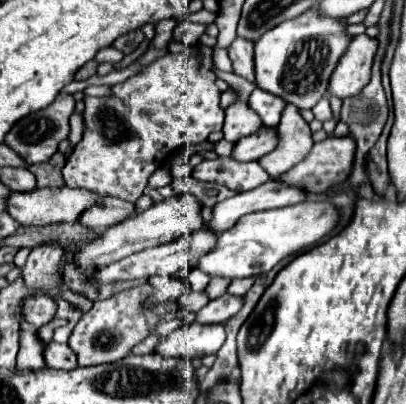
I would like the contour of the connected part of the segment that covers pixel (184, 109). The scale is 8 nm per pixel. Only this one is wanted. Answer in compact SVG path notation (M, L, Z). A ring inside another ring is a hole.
M186 46L180 54L160 56L140 74L112 86L112 90L112 98L84 98L84 136L62 170L68 188L86 188L136 202L166 154L188 144L200 144L208 140L210 132L222 130L220 92L200 72L194 46Z

